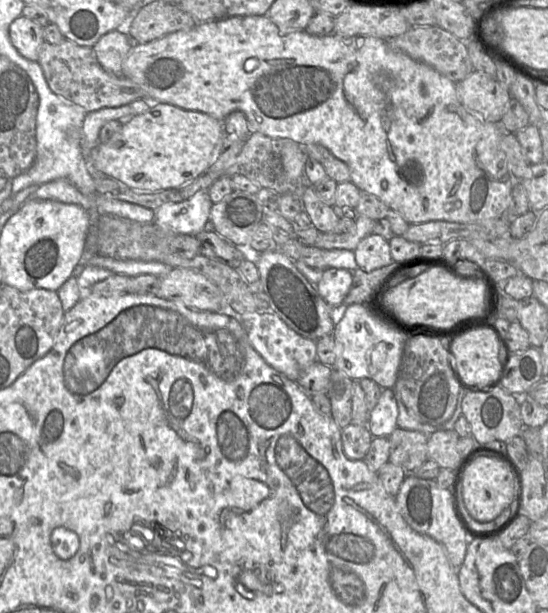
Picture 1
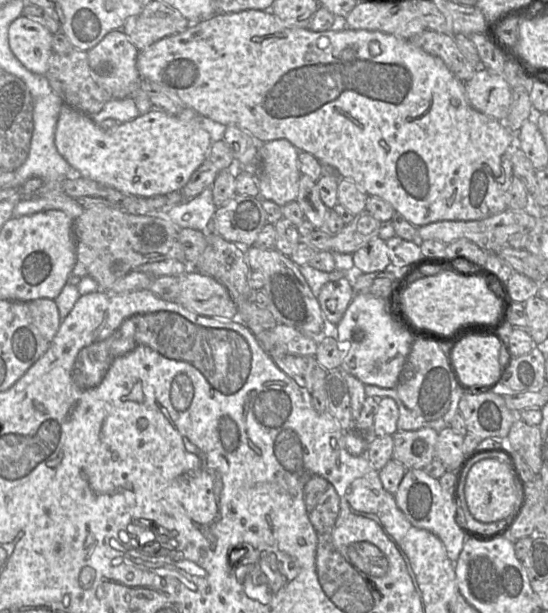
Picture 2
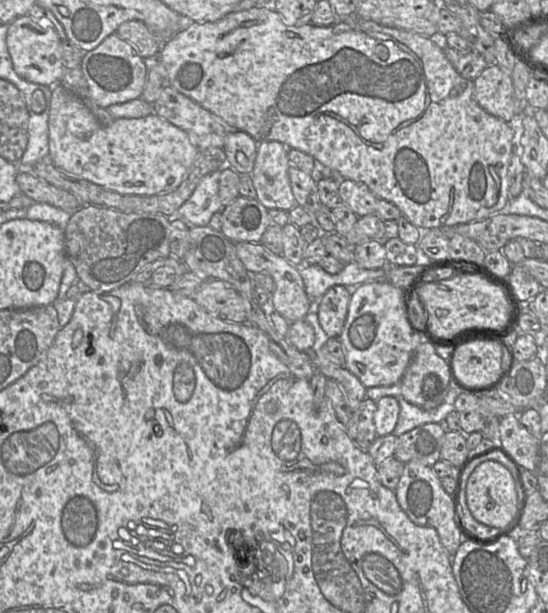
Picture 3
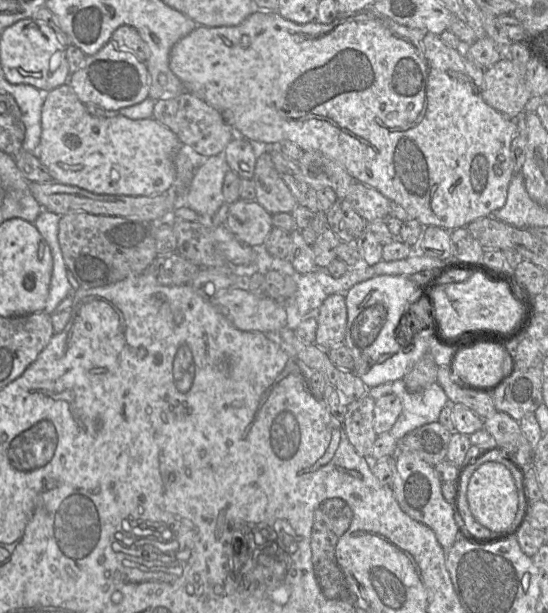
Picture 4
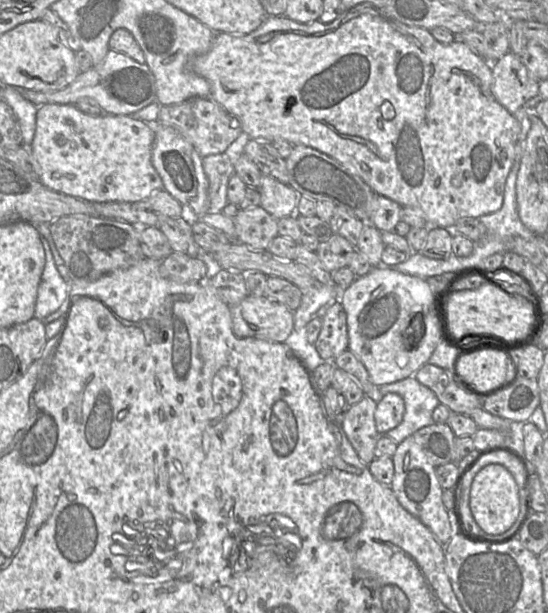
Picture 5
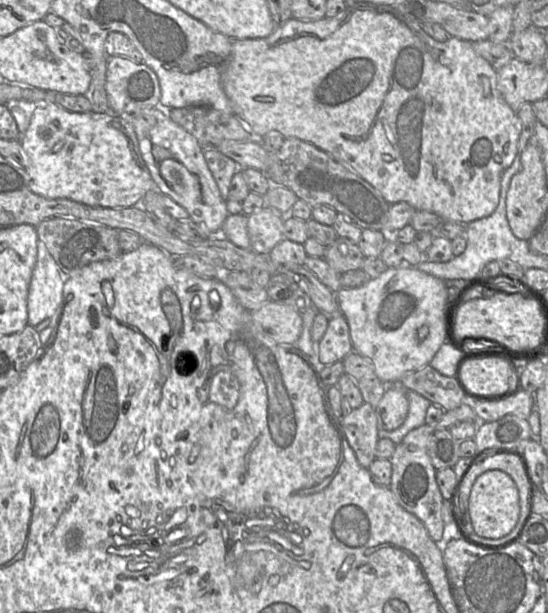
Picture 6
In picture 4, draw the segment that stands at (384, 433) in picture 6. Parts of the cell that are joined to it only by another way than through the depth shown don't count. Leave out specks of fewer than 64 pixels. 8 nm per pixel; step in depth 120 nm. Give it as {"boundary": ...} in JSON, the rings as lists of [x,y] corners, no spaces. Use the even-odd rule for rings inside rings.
{"boundary":[[[395,380],[369,388],[367,394],[374,400],[387,394],[394,394],[401,399],[402,412],[389,431],[397,441],[414,429],[437,422],[441,410],[449,404],[446,393],[437,382],[421,391],[411,392],[403,380]]]}

